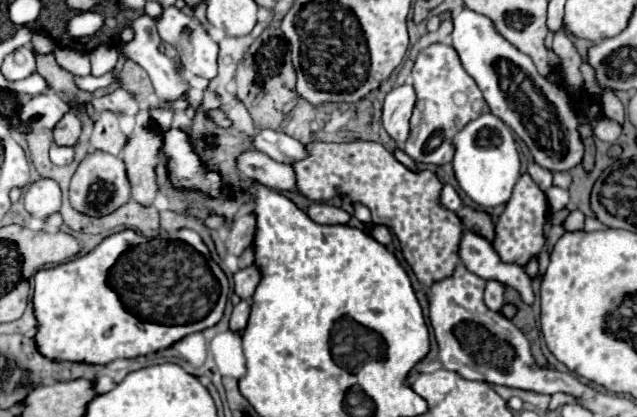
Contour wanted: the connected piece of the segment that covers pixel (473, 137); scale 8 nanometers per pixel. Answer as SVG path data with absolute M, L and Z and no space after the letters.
M482 113L456 133L452 145L452 165L460 189L482 207L496 207L508 203L508 199L512 197L512 189L520 177L520 157L512 137L512 129L492 113Z

